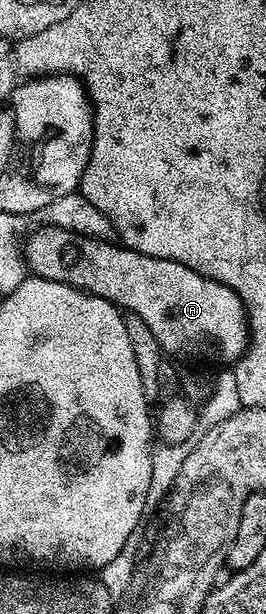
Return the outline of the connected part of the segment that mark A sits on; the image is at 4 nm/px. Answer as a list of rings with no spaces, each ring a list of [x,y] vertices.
[[[44,225],[37,233],[29,232],[23,242],[22,252],[29,274],[81,289],[84,293],[106,299],[125,314],[133,313],[145,325],[143,328],[147,336],[151,340],[153,337],[157,341],[153,342],[165,354],[181,353],[184,357],[200,357],[208,349],[209,337],[228,363],[234,363],[248,348],[248,313],[244,310],[242,299],[238,299],[230,287],[203,277],[188,265],[174,263],[170,259],[158,259],[151,253],[125,249],[119,243],[101,241],[98,237],[81,237],[71,229],[58,229],[54,225]]]

